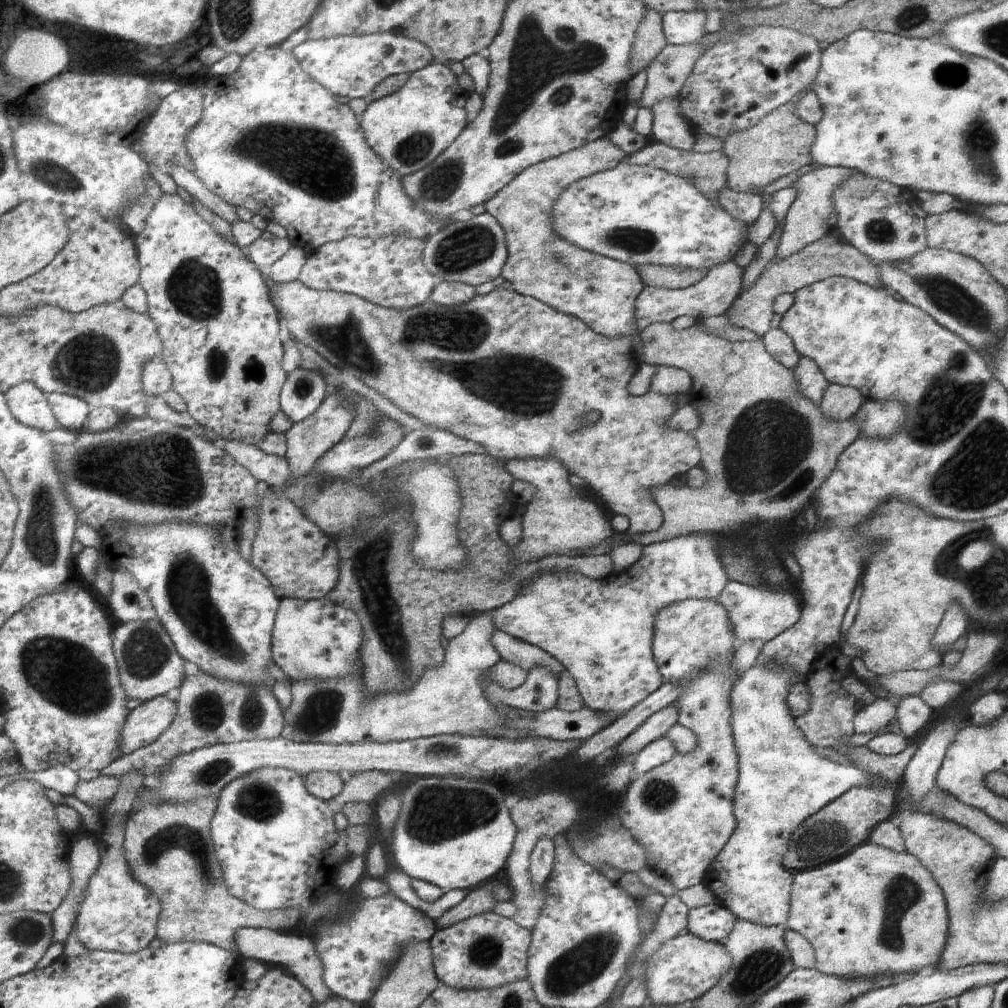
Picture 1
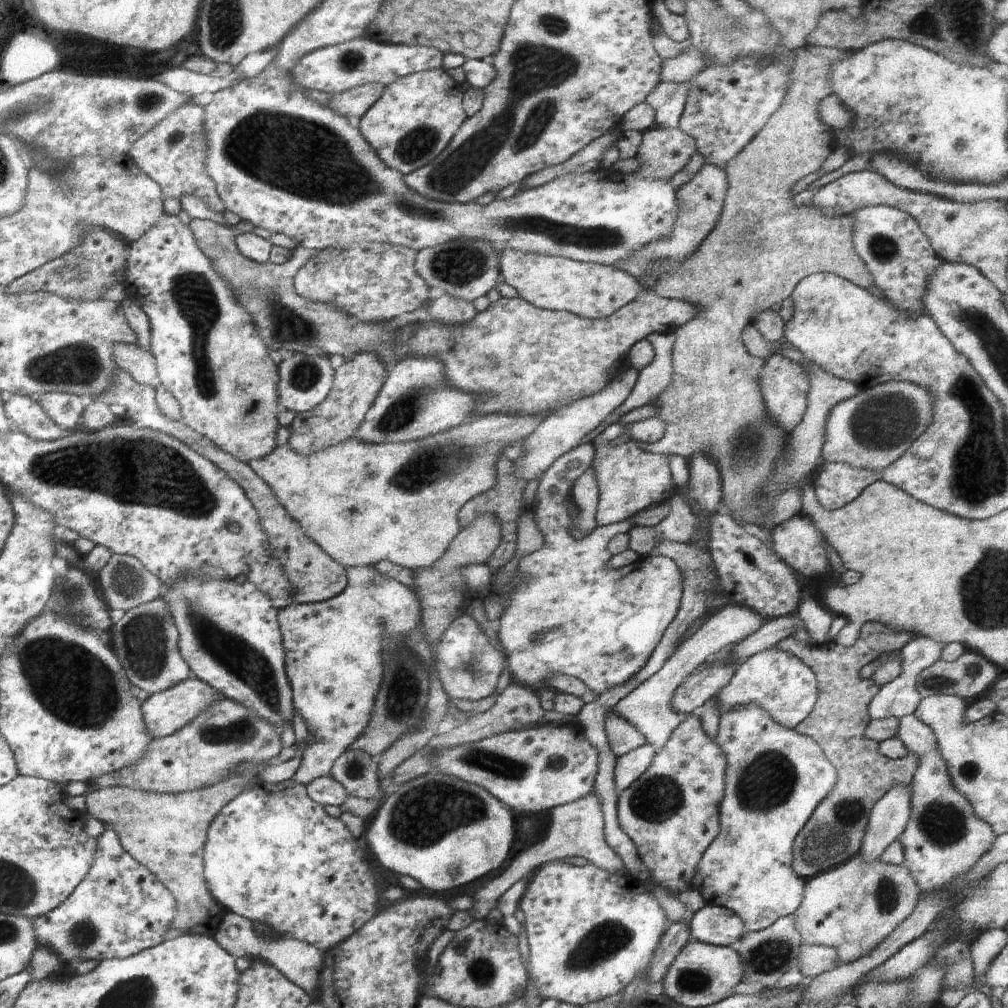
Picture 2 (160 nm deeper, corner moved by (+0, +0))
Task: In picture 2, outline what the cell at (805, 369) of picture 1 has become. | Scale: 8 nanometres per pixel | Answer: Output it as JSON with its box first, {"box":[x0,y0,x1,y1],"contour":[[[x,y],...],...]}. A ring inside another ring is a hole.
{"box":[757,353,810,433],"contour":[[[776,353],[765,360],[765,368],[761,370],[757,382],[760,383],[765,406],[769,408],[769,417],[775,419],[786,433],[791,433],[802,422],[807,409],[807,394],[810,386],[807,372],[787,355]]]}

